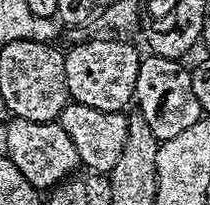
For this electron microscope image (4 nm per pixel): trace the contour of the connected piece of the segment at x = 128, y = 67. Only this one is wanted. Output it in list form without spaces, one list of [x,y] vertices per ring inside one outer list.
[[[109,36],[113,38],[93,38],[90,42],[81,42],[70,50],[64,51],[65,71],[67,72],[67,88],[70,99],[79,104],[87,104],[87,108],[99,108],[99,112],[121,112],[125,105],[132,103],[135,98],[135,80],[139,76],[139,64],[142,55],[131,43],[125,42],[124,37]]]

